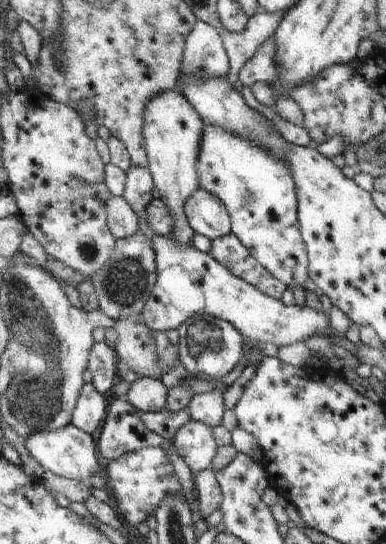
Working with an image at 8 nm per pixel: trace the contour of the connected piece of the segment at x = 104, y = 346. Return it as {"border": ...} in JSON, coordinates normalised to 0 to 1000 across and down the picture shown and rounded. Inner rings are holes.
{"border":[[[272,627],[244,631],[233,642],[225,680],[238,688],[238,706],[259,724],[275,724],[308,697],[301,645]]]}

